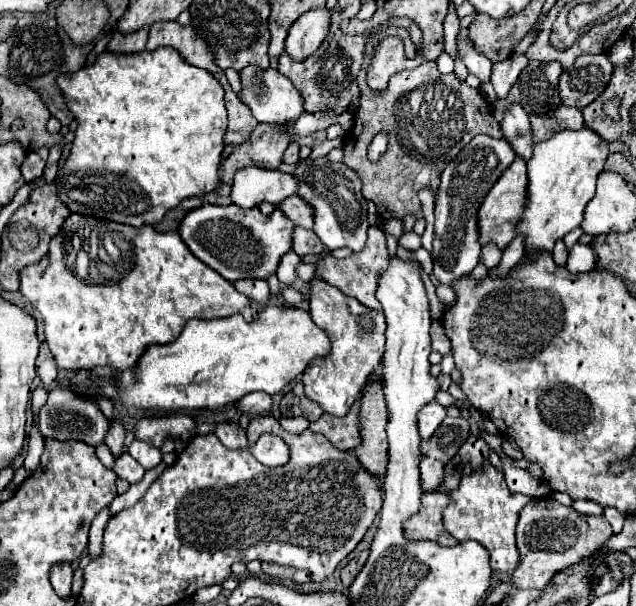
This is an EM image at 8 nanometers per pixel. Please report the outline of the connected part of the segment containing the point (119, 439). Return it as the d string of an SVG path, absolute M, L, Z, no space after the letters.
M114 420L110 424L110 430L108 430L108 438L106 438L106 444L110 448L110 452L114 454L114 458L118 458L122 452L124 452L124 428L118 420Z

